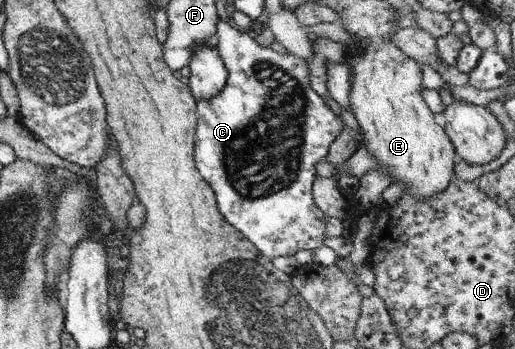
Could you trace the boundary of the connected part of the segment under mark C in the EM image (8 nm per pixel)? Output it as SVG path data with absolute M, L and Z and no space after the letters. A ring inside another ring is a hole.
M221 19L216 24L216 35L216 46L218 47L218 54L220 54L220 58L222 58L222 62L224 62L226 67L227 80L224 88L214 98L196 102L198 120L194 152L197 169L200 171L202 178L212 187L216 195L218 210L228 221L228 224L232 225L234 229L239 230L264 256L273 259L278 256L292 256L298 250L314 251L323 245L328 218L312 200L312 188L317 177L316 165L326 158L330 144L341 134L345 124L341 116L334 114L334 110L324 102L324 99L312 90L307 60L291 53L281 54L272 48L261 46L256 42L256 38L253 37L252 33L243 33L241 29L236 30L228 22L223 22Z

